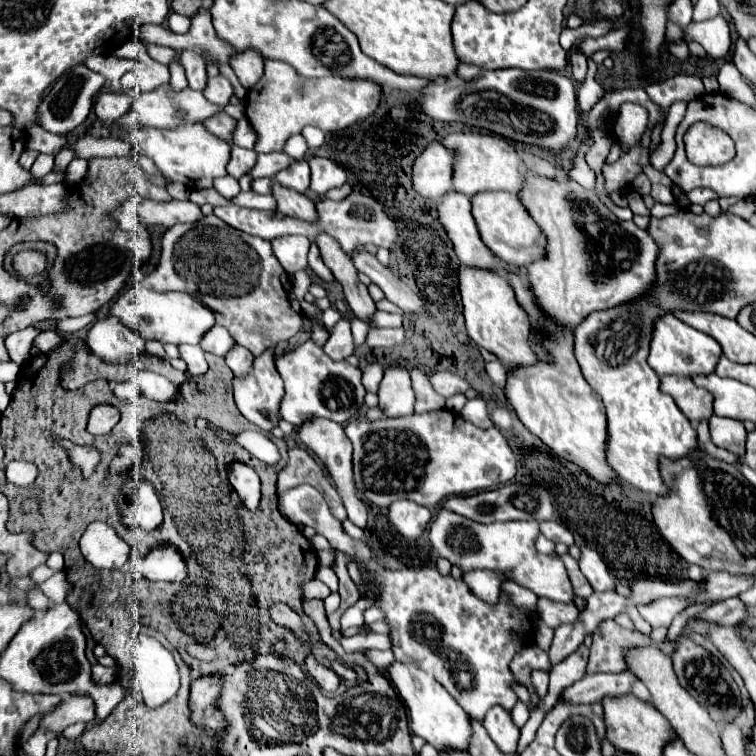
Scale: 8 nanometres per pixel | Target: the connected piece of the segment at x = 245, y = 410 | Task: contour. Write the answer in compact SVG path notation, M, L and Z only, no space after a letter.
M267 349L263 355L253 359L253 369L247 375L241 377L233 377L233 395L235 395L235 403L237 409L243 413L243 417L251 423L255 423L257 427L261 427L263 431L271 431L273 427L277 427L277 423L281 421L279 415L279 401L283 397L283 381L275 369L275 361L273 361L273 353Z

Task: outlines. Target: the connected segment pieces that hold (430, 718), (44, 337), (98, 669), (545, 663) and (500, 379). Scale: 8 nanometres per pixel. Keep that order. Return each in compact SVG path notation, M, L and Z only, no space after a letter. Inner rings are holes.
M391 663L387 667L387 675L391 683L395 685L397 693L405 699L409 707L411 717L411 729L415 735L431 743L439 753L441 751L465 751L469 753L471 745L471 717L459 707L459 703L445 691L443 685L439 685L431 675L427 675L417 665L403 665L403 663Z
M42 332L35 338L35 346L43 353L54 349L61 342L62 335L55 332Z
M93 665L93 679L97 683L113 683L115 681L115 669L113 667L103 667L103 665Z
M527 645L523 647L511 661L511 669L515 679L527 687L527 691L531 693L531 709L535 709L535 705L539 703L539 697L535 695L533 687L531 687L531 671L533 669L549 669L549 655L547 651L539 649L537 645Z
M491 361L491 363L487 363L485 365L485 369L487 369L487 375L489 375L489 379L493 381L493 385L497 385L497 387L505 387L505 381L507 381L507 371L505 371L505 367L499 363L499 361Z

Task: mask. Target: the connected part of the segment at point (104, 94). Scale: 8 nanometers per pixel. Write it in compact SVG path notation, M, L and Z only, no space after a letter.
M101 91L95 97L95 115L99 119L107 119L107 121L117 121L121 115L127 113L127 109L131 107L131 95L121 91L121 93L111 93L111 91Z

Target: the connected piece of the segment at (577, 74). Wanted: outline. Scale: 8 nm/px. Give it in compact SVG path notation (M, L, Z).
M573 49L569 63L571 63L573 77L575 77L579 83L583 83L583 81L585 81L585 73L587 73L587 57L585 57L579 49Z

